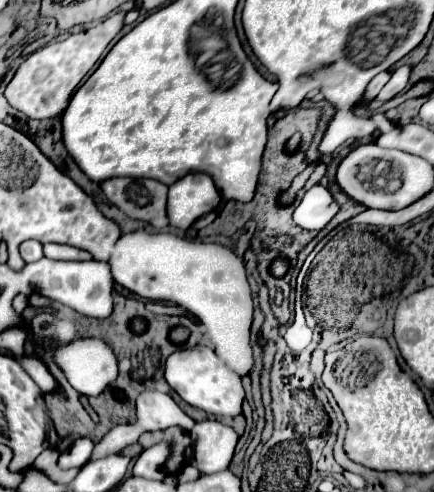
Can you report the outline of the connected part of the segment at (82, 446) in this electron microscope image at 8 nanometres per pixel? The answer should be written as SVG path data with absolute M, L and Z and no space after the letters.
M79 438L71 444L69 450L65 450L61 456L59 456L59 466L61 468L75 468L75 466L83 466L89 458L93 450L93 442L89 438Z

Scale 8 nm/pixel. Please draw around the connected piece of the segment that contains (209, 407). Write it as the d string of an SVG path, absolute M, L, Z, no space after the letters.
M193 346L173 352L165 364L165 380L187 404L199 405L203 412L211 416L241 414L241 404L245 398L241 378L209 346Z

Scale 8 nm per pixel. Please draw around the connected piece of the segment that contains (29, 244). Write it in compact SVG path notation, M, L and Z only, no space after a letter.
M25 240L19 250L25 262L37 262L43 258L43 244L37 240Z

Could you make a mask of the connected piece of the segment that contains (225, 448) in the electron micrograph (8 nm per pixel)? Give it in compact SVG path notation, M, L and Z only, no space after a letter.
M205 420L197 422L189 434L193 440L193 466L201 474L229 468L239 438L231 426L225 426L219 420Z

